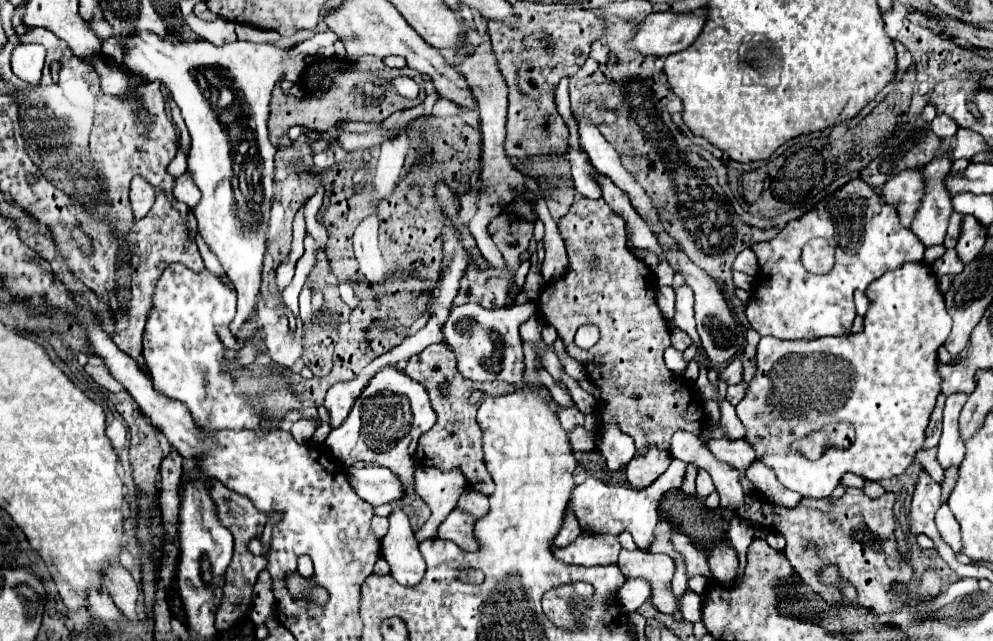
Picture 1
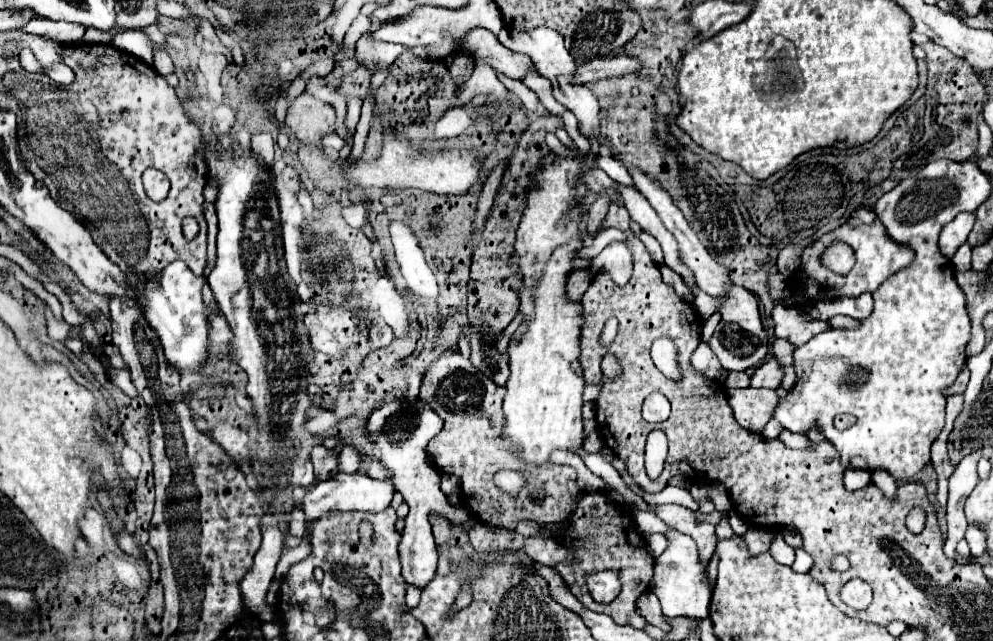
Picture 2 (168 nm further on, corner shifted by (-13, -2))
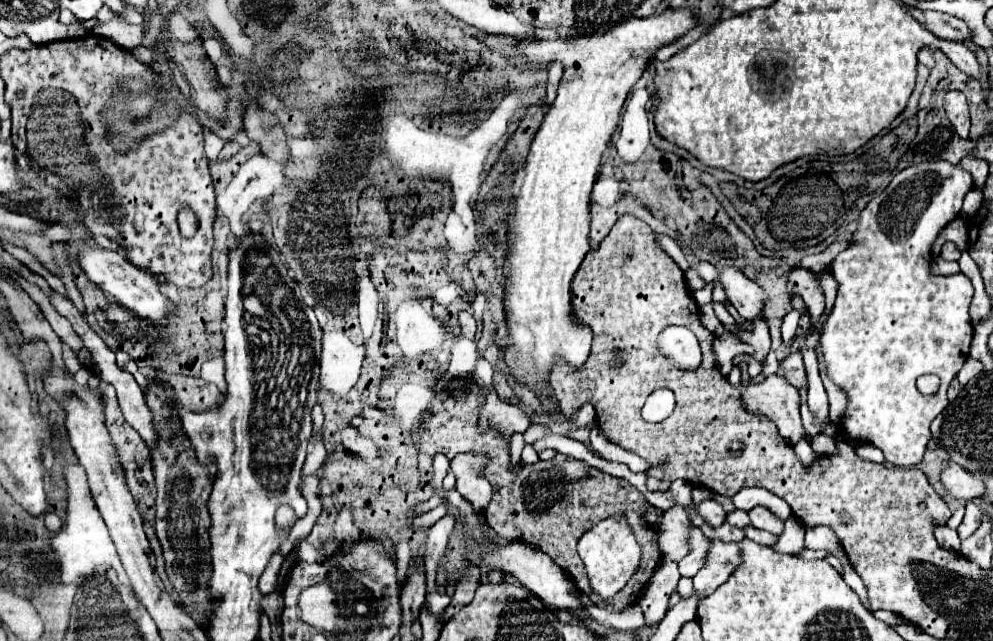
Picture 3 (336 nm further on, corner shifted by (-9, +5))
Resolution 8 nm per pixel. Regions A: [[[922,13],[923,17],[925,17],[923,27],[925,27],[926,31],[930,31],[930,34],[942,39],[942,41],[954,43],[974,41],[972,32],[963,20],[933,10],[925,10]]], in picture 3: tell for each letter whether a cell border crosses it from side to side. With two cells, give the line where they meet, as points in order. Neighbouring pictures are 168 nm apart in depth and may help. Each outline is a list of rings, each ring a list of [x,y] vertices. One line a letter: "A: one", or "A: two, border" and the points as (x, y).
A: one

